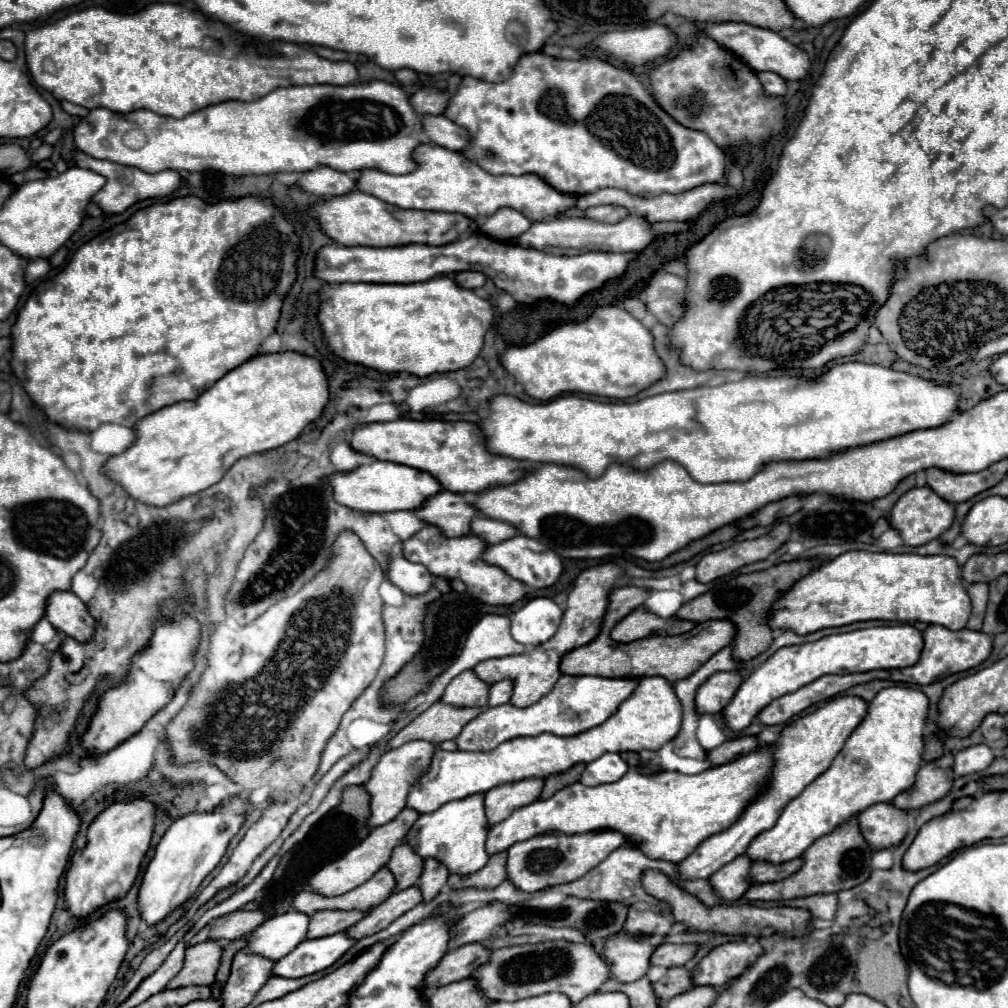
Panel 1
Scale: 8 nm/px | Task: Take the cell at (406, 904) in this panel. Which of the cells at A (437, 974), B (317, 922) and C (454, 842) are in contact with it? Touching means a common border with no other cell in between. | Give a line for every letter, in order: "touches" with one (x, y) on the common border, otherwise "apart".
A: apart
B: touches (355, 923)
C: apart

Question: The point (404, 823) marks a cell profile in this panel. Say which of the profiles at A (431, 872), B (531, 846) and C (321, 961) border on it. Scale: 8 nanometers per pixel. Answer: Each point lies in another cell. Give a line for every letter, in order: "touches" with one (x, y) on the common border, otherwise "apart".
A: apart
B: apart
C: apart

